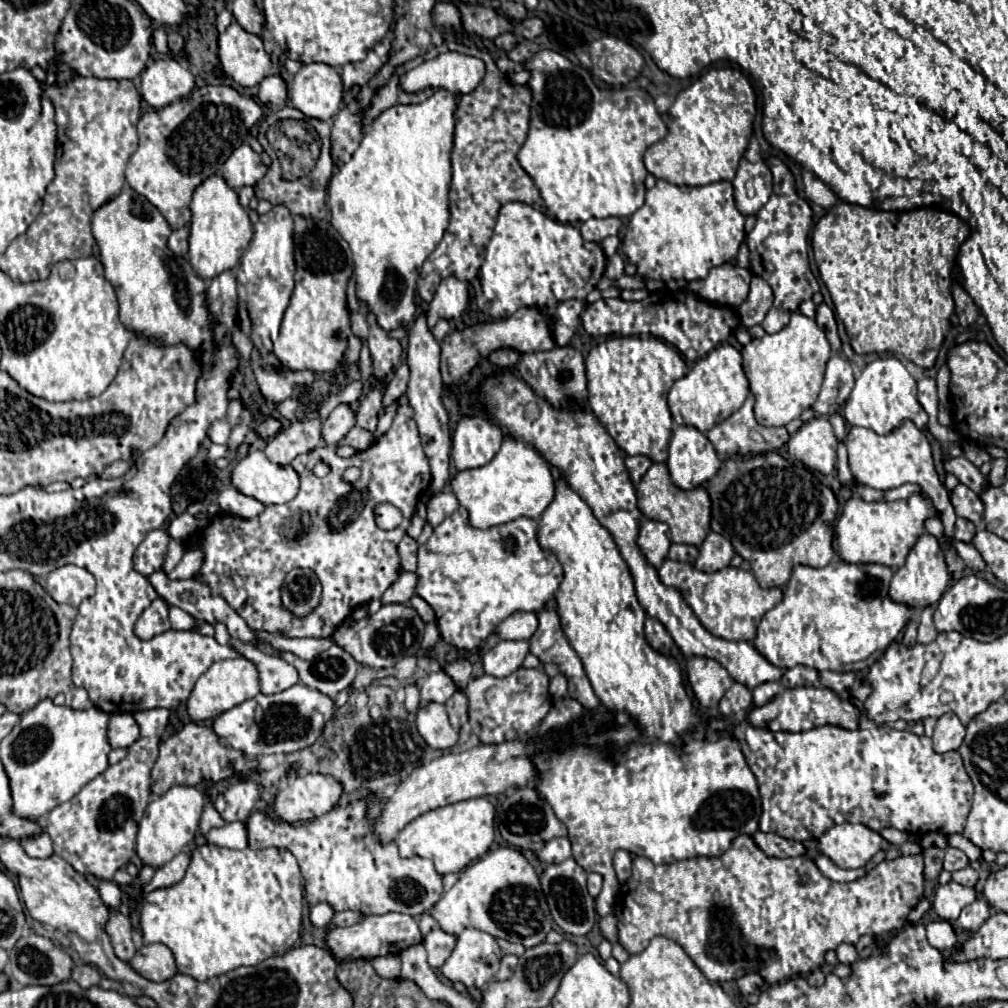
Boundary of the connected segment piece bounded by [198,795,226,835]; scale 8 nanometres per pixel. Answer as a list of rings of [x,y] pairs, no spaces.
[[[206,795],[206,803],[204,803],[204,809],[202,809],[202,815],[200,815],[200,825],[198,825],[200,833],[206,835],[210,829],[222,827],[222,825],[226,825],[226,821],[214,809],[214,799],[210,795]]]

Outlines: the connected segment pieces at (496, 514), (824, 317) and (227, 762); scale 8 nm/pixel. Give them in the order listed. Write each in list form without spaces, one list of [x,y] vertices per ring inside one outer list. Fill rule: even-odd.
[[[514,437],[502,441],[500,451],[488,465],[458,471],[452,477],[450,487],[458,503],[468,511],[470,525],[478,529],[502,525],[518,517],[538,519],[554,499],[554,477],[546,459],[536,449]]]
[[[822,303],[822,305],[816,307],[816,323],[818,323],[820,329],[824,327],[826,337],[828,337],[828,341],[830,341],[832,349],[838,351],[838,349],[840,349],[840,337],[838,337],[838,331],[836,331],[836,319],[834,319],[834,313],[832,313],[832,309],[830,309],[828,305]]]
[[[188,723],[182,727],[182,731],[170,735],[160,743],[160,755],[152,767],[150,791],[152,795],[164,795],[164,791],[168,791],[168,787],[174,787],[176,783],[198,785],[204,779],[206,781],[230,779],[234,773],[238,773],[238,765],[240,765],[240,773],[250,773],[254,771],[254,767],[258,767],[258,759],[244,761],[244,755],[232,747],[222,745],[212,729],[200,727],[196,723]]]

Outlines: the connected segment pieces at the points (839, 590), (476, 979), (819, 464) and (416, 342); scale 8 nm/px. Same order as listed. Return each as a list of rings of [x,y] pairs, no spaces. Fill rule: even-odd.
[[[832,559],[822,569],[812,569],[806,565],[798,565],[792,571],[792,579],[784,589],[784,599],[770,609],[762,623],[758,625],[758,635],[754,639],[754,647],[780,669],[788,669],[794,665],[814,667],[818,671],[866,671],[872,660],[868,660],[876,651],[884,651],[884,631],[886,631],[886,647],[898,637],[904,629],[904,623],[910,619],[912,609],[904,603],[894,603],[888,597],[888,585],[892,579],[892,569],[886,565],[850,565],[840,559]]]
[[[464,929],[458,935],[458,943],[442,965],[442,975],[452,983],[460,981],[466,987],[482,989],[494,979],[500,967],[500,947],[496,939],[478,929]]]
[[[826,417],[804,423],[788,441],[788,453],[812,471],[832,473],[836,465],[838,439]]]
[[[426,313],[418,315],[412,327],[408,329],[408,349],[406,349],[406,363],[410,367],[410,379],[406,389],[406,399],[414,409],[414,419],[418,423],[418,431],[422,437],[424,453],[430,461],[430,487],[440,491],[450,479],[450,425],[448,413],[440,401],[442,393],[442,379],[440,379],[440,343],[434,339],[432,331],[426,325]]]

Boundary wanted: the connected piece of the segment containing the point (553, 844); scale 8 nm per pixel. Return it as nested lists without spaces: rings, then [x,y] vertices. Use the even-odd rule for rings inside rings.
[[[556,837],[556,839],[550,839],[540,851],[538,851],[538,857],[542,863],[550,865],[550,863],[562,863],[564,859],[568,859],[572,855],[572,849],[570,849],[570,839],[568,837]]]

